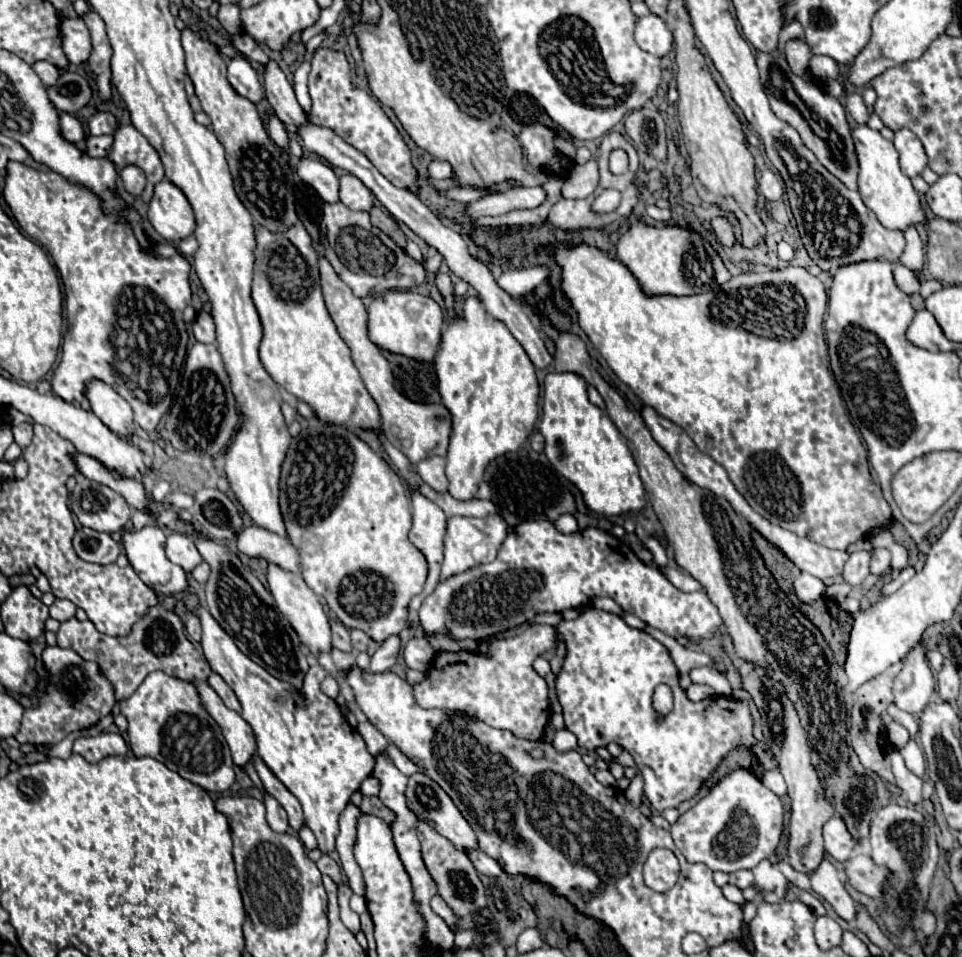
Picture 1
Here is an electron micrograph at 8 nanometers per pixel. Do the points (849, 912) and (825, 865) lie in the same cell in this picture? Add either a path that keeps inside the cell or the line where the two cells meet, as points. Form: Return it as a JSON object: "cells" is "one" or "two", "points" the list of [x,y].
{"cells":"one","points":[[846,907]]}

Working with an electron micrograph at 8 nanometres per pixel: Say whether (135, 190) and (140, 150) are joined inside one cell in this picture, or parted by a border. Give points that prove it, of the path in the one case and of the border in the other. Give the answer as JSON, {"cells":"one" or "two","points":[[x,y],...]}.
{"cells":"two","points":[[119,171],[126,168],[126,166],[139,166],[139,168],[143,170],[147,177],[147,184],[144,188],[144,191],[142,192],[141,197]]}

